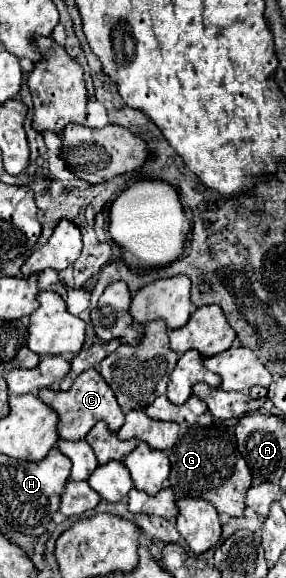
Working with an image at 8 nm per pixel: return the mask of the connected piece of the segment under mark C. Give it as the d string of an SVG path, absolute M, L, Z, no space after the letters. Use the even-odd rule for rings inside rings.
M88 369L84 373L80 373L76 377L76 383L70 387L70 391L54 391L54 389L42 389L38 393L38 397L52 407L58 417L60 417L60 425L58 425L58 435L60 439L70 439L70 441L78 441L84 439L86 433L98 423L98 421L106 421L110 431L118 431L124 423L124 413L120 409L120 405L116 403L116 395L112 393L110 385L102 379L102 375L96 369Z

